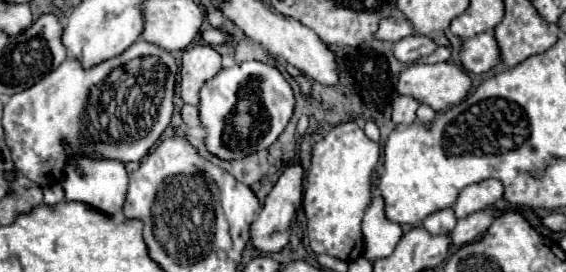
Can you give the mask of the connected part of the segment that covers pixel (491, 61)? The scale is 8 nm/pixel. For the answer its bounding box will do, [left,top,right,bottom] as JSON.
[459,31,499,73]

